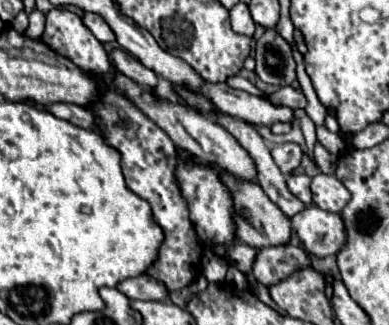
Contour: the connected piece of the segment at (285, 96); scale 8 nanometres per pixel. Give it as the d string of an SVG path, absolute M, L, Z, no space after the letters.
M293 86L279 88L277 92L267 94L265 100L273 102L275 106L289 106L289 108L305 108L307 106L307 100L305 100L303 92L301 90L295 90Z

